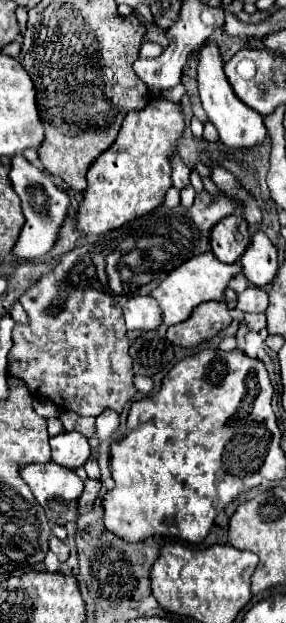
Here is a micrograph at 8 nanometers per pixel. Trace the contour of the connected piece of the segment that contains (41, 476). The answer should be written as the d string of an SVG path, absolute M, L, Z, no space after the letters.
M55 462L29 464L21 468L21 478L29 484L49 522L59 526L77 522L77 500L83 492L83 480L73 470L63 468Z

